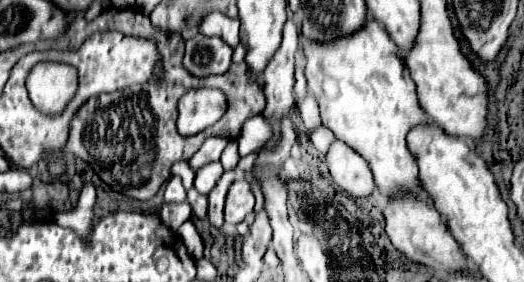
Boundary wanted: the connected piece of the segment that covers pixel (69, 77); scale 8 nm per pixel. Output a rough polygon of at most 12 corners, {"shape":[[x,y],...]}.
{"shape":[[39,63],[27,77],[35,107],[47,115],[75,95],[77,69]]}

